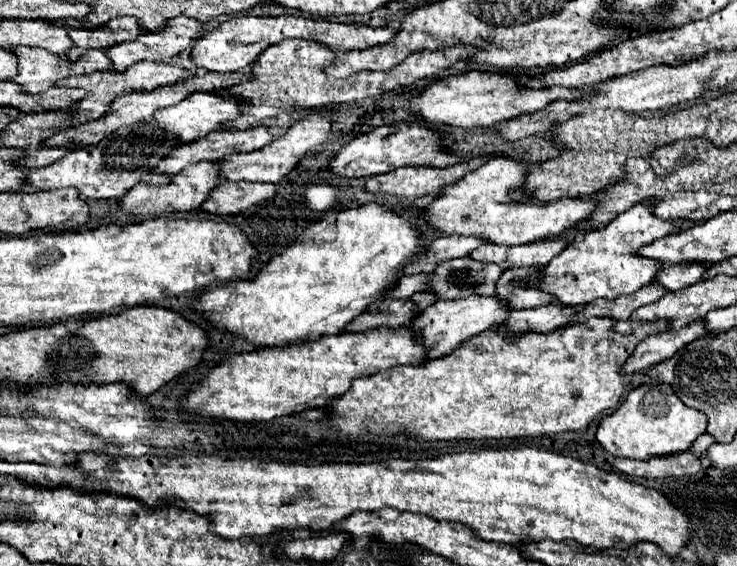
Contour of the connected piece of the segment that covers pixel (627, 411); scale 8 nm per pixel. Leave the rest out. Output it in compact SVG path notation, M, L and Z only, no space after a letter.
M641 385L637 389L633 389L627 399L623 401L623 405L611 413L605 415L599 423L597 429L597 441L603 445L605 451L609 451L615 457L627 457L627 459L651 459L657 455L673 455L673 453L683 453L691 447L691 443L703 435L707 431L707 421L705 421L705 413L697 413L695 409L689 409L675 393L675 389L671 385Z

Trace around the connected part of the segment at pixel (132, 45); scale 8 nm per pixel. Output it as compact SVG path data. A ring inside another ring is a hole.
M189 17L171 19L161 31L151 31L135 41L125 41L107 49L107 57L113 61L115 71L125 71L137 61L163 61L169 63L173 55L191 47L201 33L201 21ZM161 53L161 55L159 55Z

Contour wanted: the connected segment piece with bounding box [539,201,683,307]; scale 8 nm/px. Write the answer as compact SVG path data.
M641 201L639 205L609 221L605 229L589 231L581 241L569 243L561 255L547 263L539 289L555 295L563 305L569 307L593 303L601 297L615 299L619 295L635 293L637 289L651 285L657 271L663 267L661 261L641 257L639 249L681 229L681 221L661 221L653 213L653 201Z

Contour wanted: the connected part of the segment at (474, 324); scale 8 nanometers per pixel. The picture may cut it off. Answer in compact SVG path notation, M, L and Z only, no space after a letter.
M463 297L453 301L437 301L435 305L423 309L415 317L411 327L423 333L425 347L429 349L429 359L435 359L453 353L453 349L457 349L477 333L483 333L487 329L497 329L497 325L501 325L501 321L509 317L509 313L511 309L505 309L505 305L497 301L497 297Z

